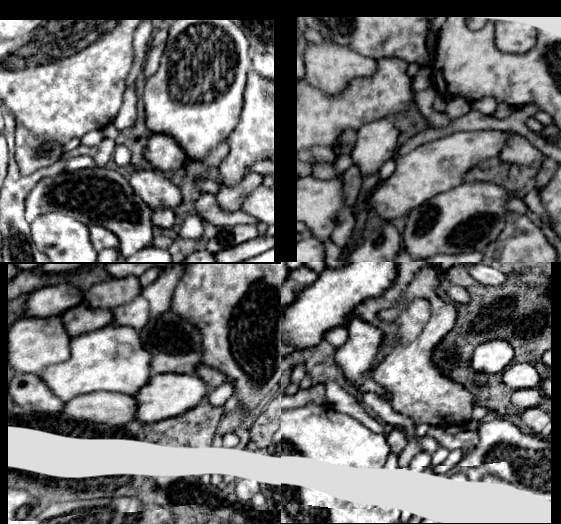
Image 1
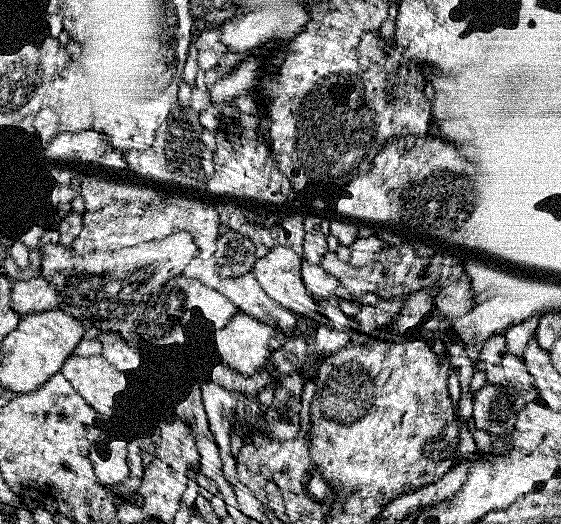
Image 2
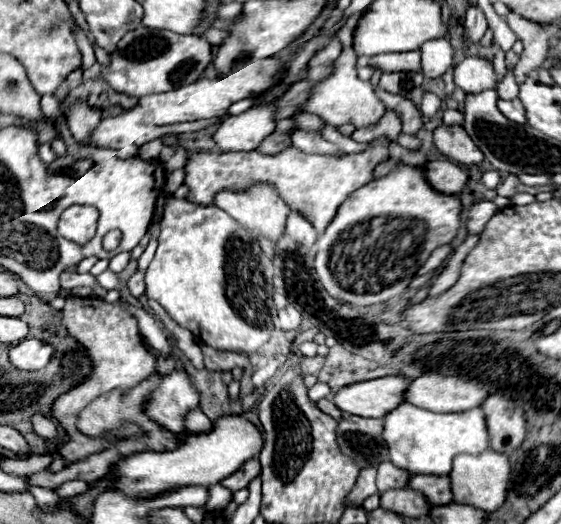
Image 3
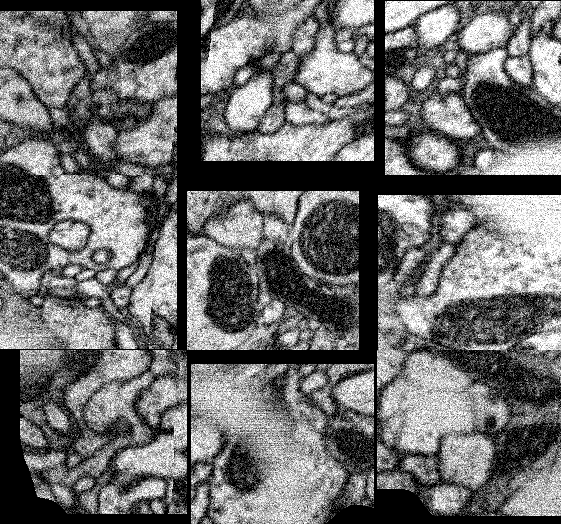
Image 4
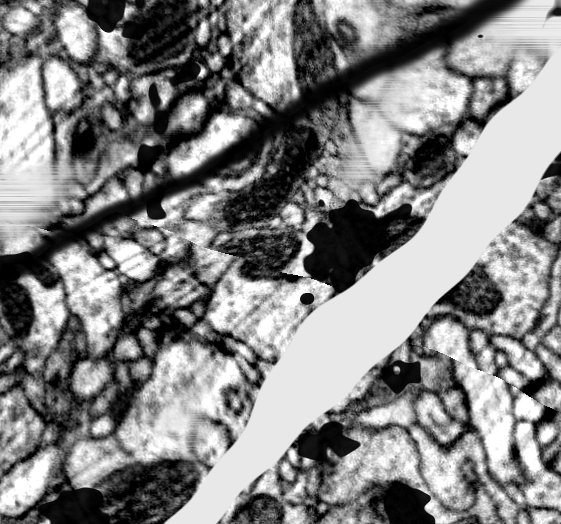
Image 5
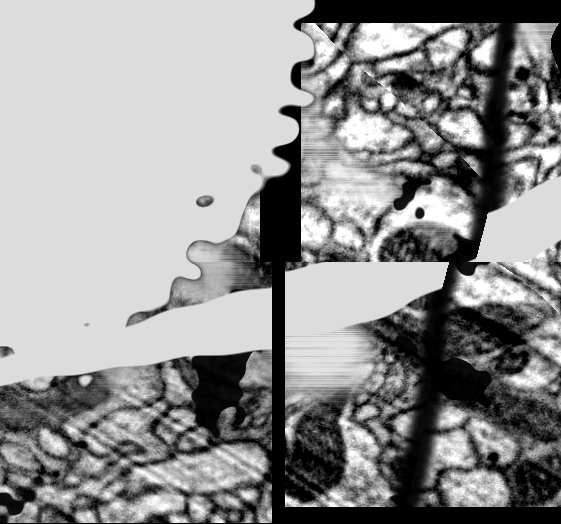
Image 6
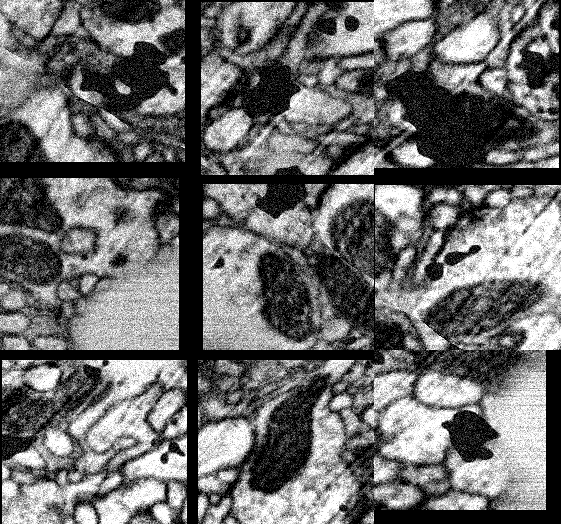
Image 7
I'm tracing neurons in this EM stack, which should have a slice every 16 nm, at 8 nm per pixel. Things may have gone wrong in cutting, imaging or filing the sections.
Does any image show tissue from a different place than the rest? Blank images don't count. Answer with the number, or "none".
2

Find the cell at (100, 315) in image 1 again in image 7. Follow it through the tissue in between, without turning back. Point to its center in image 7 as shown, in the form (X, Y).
(434, 481)

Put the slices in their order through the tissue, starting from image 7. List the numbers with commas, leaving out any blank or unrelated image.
7, 6, 5, 4, 3, 1

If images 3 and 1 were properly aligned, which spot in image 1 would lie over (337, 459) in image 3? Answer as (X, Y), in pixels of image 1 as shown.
(197, 316)

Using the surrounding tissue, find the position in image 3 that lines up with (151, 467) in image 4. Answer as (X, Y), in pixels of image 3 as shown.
(184, 474)

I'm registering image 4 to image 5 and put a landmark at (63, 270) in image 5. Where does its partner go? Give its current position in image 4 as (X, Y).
(225, 30)

